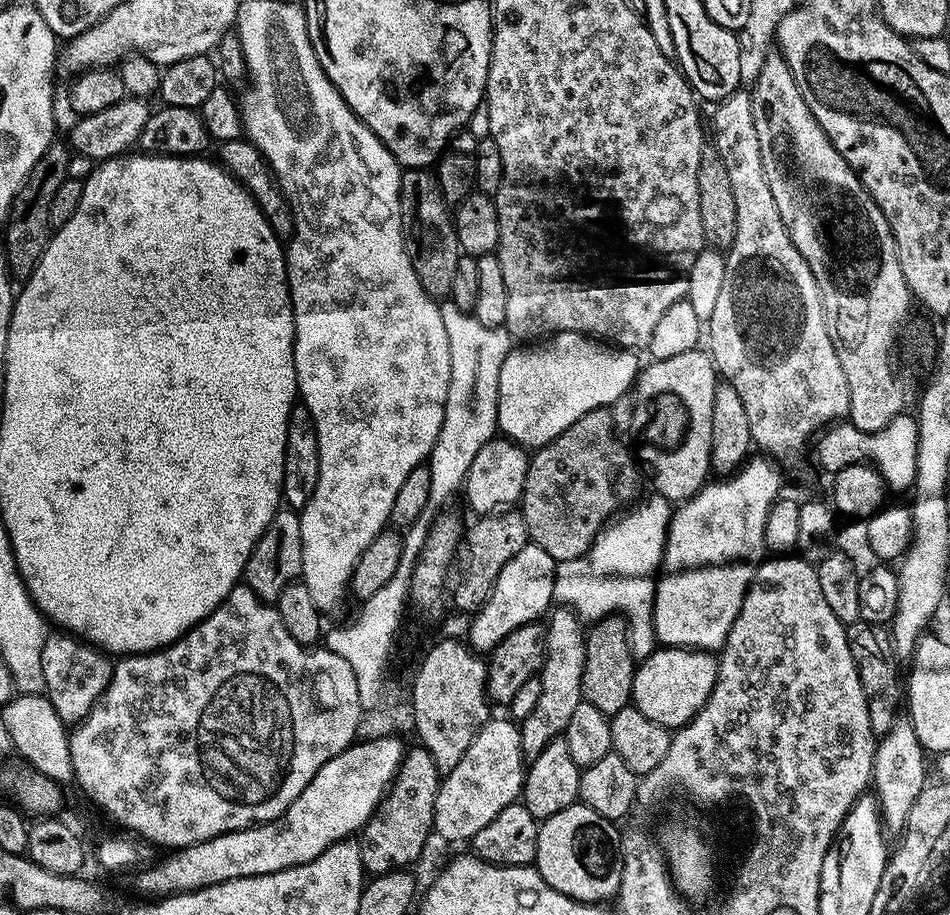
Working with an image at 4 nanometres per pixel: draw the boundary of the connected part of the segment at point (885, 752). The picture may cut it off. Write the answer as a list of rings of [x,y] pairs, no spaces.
[[[897,717],[887,733],[877,741],[872,767],[872,788],[879,802],[881,821],[891,833],[905,829],[914,800],[926,785],[924,758],[926,752],[907,717]]]

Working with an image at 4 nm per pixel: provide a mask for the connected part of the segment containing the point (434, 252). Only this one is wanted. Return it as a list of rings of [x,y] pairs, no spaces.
[[[409,168],[401,171],[400,222],[410,237],[412,269],[420,279],[421,286],[432,298],[447,297],[454,282],[460,243],[456,237],[453,217],[450,215],[450,205],[440,189],[440,181],[428,168]]]

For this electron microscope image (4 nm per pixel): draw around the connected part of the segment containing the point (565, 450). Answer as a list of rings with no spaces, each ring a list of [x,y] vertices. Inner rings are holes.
[[[596,408],[529,457],[520,511],[526,522],[529,541],[545,550],[557,563],[572,561],[588,552],[601,528],[636,494],[638,472],[627,448],[620,442],[614,442],[614,432],[616,425],[611,411],[608,408]]]

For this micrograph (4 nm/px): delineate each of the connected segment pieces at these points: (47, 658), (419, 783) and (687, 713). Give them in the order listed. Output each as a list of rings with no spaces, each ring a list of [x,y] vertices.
[[[56,630],[46,638],[46,646],[42,646],[42,671],[46,673],[44,695],[65,726],[81,724],[90,714],[106,686],[110,686],[113,667],[113,661],[101,649],[75,634]]]
[[[416,746],[400,761],[396,779],[358,836],[365,873],[404,870],[423,854],[424,843],[433,831],[435,798],[441,779],[441,769],[437,768],[434,758],[430,758],[423,746]]]
[[[660,646],[657,649],[657,652],[650,653],[644,661],[636,664],[630,704],[663,728],[669,730],[683,728],[696,715],[696,711],[708,701],[708,695],[716,685],[718,660],[708,650],[667,646]]]

